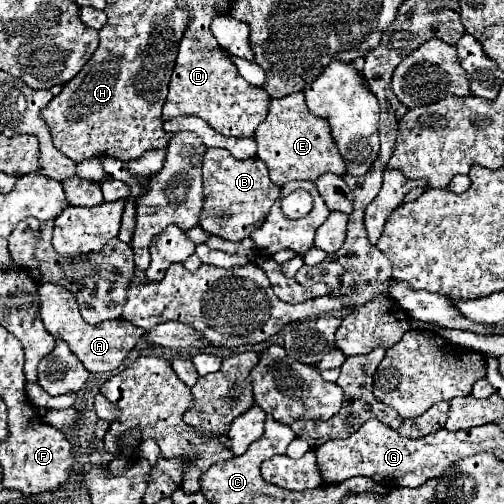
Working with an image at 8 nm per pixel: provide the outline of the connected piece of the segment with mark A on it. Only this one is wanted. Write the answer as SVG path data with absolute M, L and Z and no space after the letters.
M41 284L39 286L39 296L41 296L41 320L45 324L45 328L55 336L67 342L67 346L71 348L71 352L81 360L81 364L89 370L89 372L113 372L117 370L123 360L127 358L127 354L135 348L135 344L139 342L139 338L145 334L143 328L127 324L127 320L119 318L119 320L105 320L97 326L87 324L77 308L77 300L73 294L67 291L59 284Z

